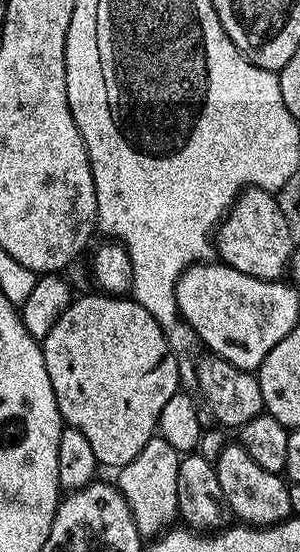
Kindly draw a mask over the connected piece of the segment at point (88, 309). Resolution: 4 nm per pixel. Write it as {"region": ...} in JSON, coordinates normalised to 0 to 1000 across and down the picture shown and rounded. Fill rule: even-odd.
{"region":[[[260,534],[227,562],[197,576],[197,583],[183,583],[183,591],[170,591],[170,598],[147,616],[133,618],[133,625],[143,634],[143,649],[157,656],[157,678],[170,685],[170,699],[183,707],[183,728],[203,745],[207,763],[227,774],[263,779],[263,786],[277,786],[277,793],[290,793],[290,801],[303,801],[303,815],[317,815],[327,842],[350,846],[353,841],[357,846],[377,848],[373,851],[400,851],[413,841],[450,830],[450,822],[463,822],[463,815],[477,815],[477,808],[490,808],[497,797],[510,795],[523,783],[523,759],[543,736],[557,736],[570,714],[597,708],[600,696],[590,694],[603,688],[603,674],[590,668],[590,645],[577,639],[560,612],[550,611],[560,609],[553,596],[540,594],[530,583],[517,583],[517,576],[503,576],[503,569],[490,569],[490,562],[477,562],[477,554],[463,554],[440,540],[407,540],[400,534],[327,534]]]}

